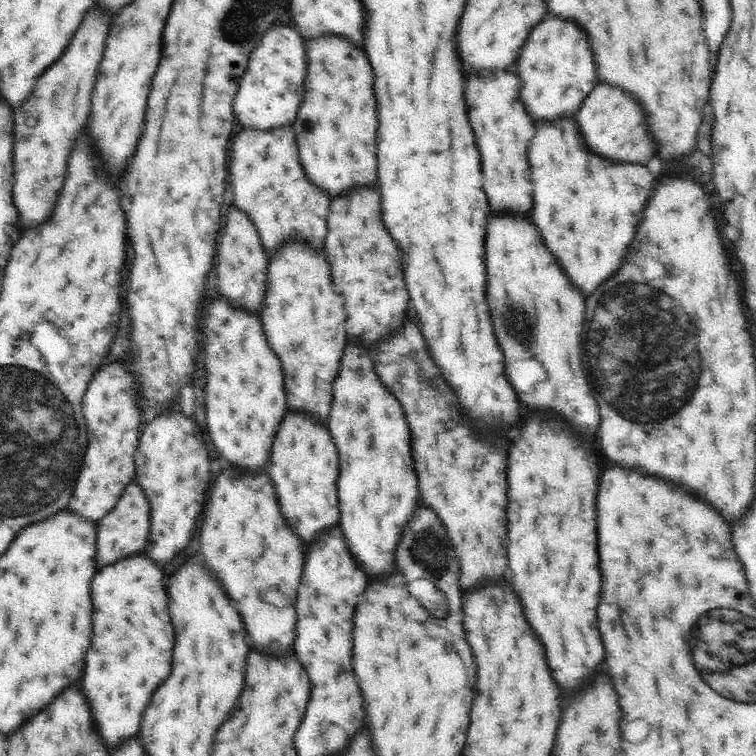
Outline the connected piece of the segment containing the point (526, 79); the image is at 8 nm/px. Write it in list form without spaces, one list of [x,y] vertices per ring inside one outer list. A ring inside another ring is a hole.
[[[558,16],[536,26],[536,30],[528,36],[516,64],[518,76],[524,82],[520,100],[524,100],[524,106],[534,120],[554,120],[576,114],[586,96],[598,84],[598,66],[594,62],[588,34],[576,22],[562,20]]]

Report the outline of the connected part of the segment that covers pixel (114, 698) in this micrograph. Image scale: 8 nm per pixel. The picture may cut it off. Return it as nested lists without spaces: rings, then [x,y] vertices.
[[[136,554],[110,564],[96,572],[92,580],[92,604],[94,604],[94,636],[84,664],[82,688],[92,706],[96,726],[108,748],[124,742],[122,736],[132,738],[140,732],[142,714],[148,708],[150,698],[160,684],[170,676],[170,656],[174,646],[174,626],[170,624],[168,596],[164,586],[164,570],[154,564],[146,554]]]

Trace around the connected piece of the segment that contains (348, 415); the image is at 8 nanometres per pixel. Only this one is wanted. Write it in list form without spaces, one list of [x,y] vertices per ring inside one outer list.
[[[348,344],[344,350],[328,422],[340,452],[340,524],[348,548],[370,578],[386,576],[394,568],[392,554],[404,524],[416,510],[420,490],[404,410],[376,376],[370,350],[360,344]]]

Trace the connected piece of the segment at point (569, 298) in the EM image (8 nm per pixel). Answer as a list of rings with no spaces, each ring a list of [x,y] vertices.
[[[490,214],[486,226],[484,250],[486,250],[484,254],[486,272],[488,272],[486,300],[492,310],[492,320],[496,320],[494,322],[496,338],[506,358],[506,374],[510,378],[512,388],[516,390],[518,398],[524,404],[548,412],[552,408],[554,412],[562,414],[580,434],[594,436],[600,424],[600,414],[598,414],[596,398],[590,394],[590,386],[582,372],[580,332],[584,326],[584,296],[580,288],[570,282],[570,278],[560,268],[556,258],[548,252],[536,224],[528,216]]]

